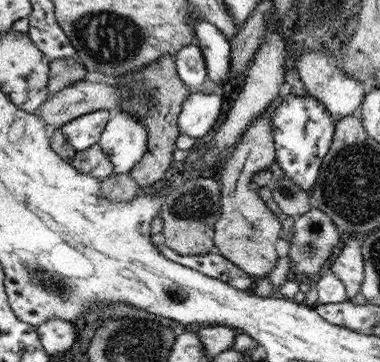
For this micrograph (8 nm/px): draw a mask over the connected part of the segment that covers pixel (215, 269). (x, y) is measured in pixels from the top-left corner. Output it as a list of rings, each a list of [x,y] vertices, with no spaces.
[[[157,243],[155,247],[157,247],[157,251],[159,251],[162,256],[166,255],[179,264],[200,271],[209,277],[229,282],[235,289],[250,291],[255,283],[255,279],[247,275],[245,271],[239,269],[236,265],[233,265],[233,263],[216,251],[200,256],[182,256],[181,254],[176,255],[176,253],[170,251],[163,243]]]

